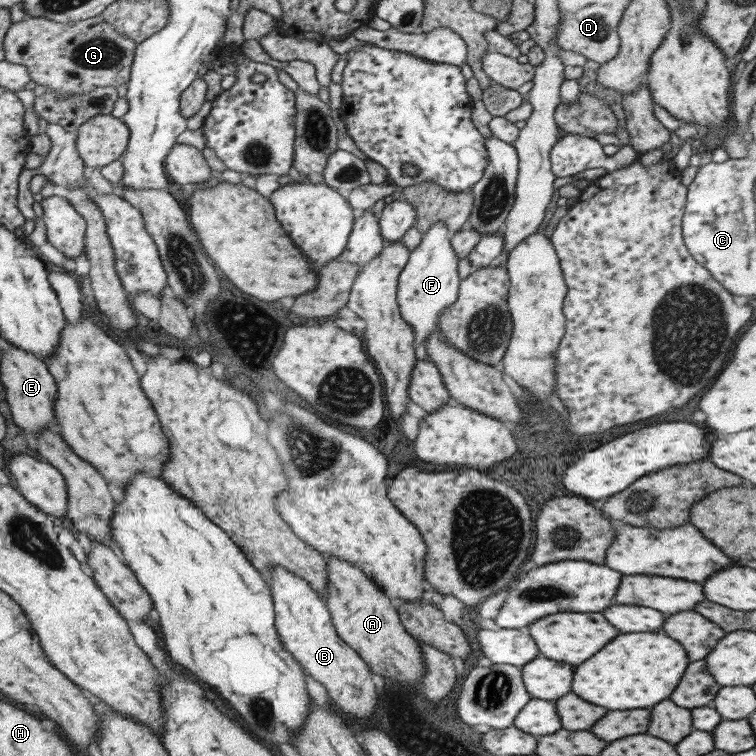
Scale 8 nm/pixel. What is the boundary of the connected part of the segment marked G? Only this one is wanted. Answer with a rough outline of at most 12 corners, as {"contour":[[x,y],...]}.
{"contour":[[99,15],[11,23],[5,61],[55,97],[127,84],[136,43]]}

